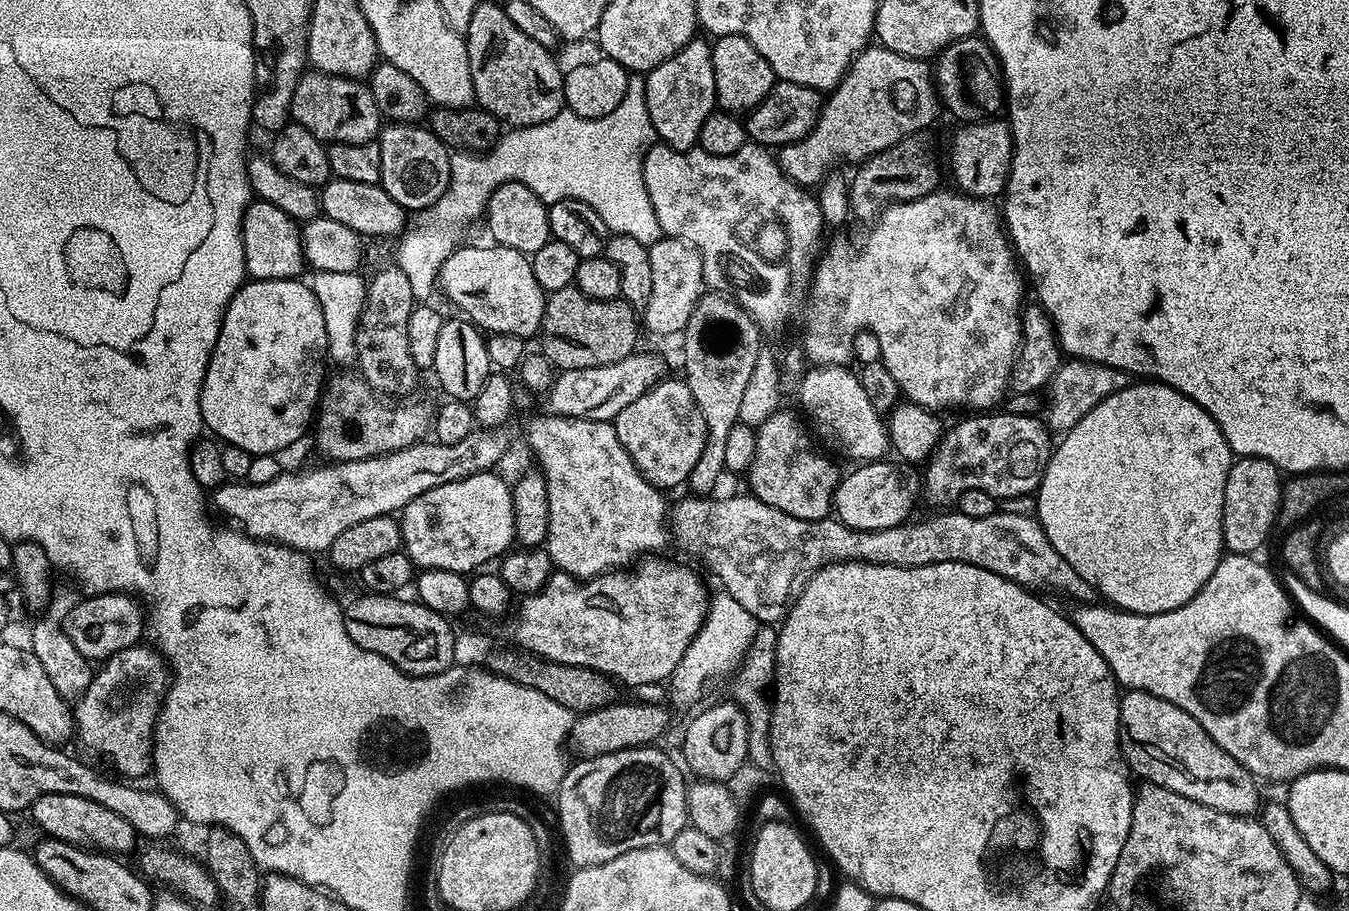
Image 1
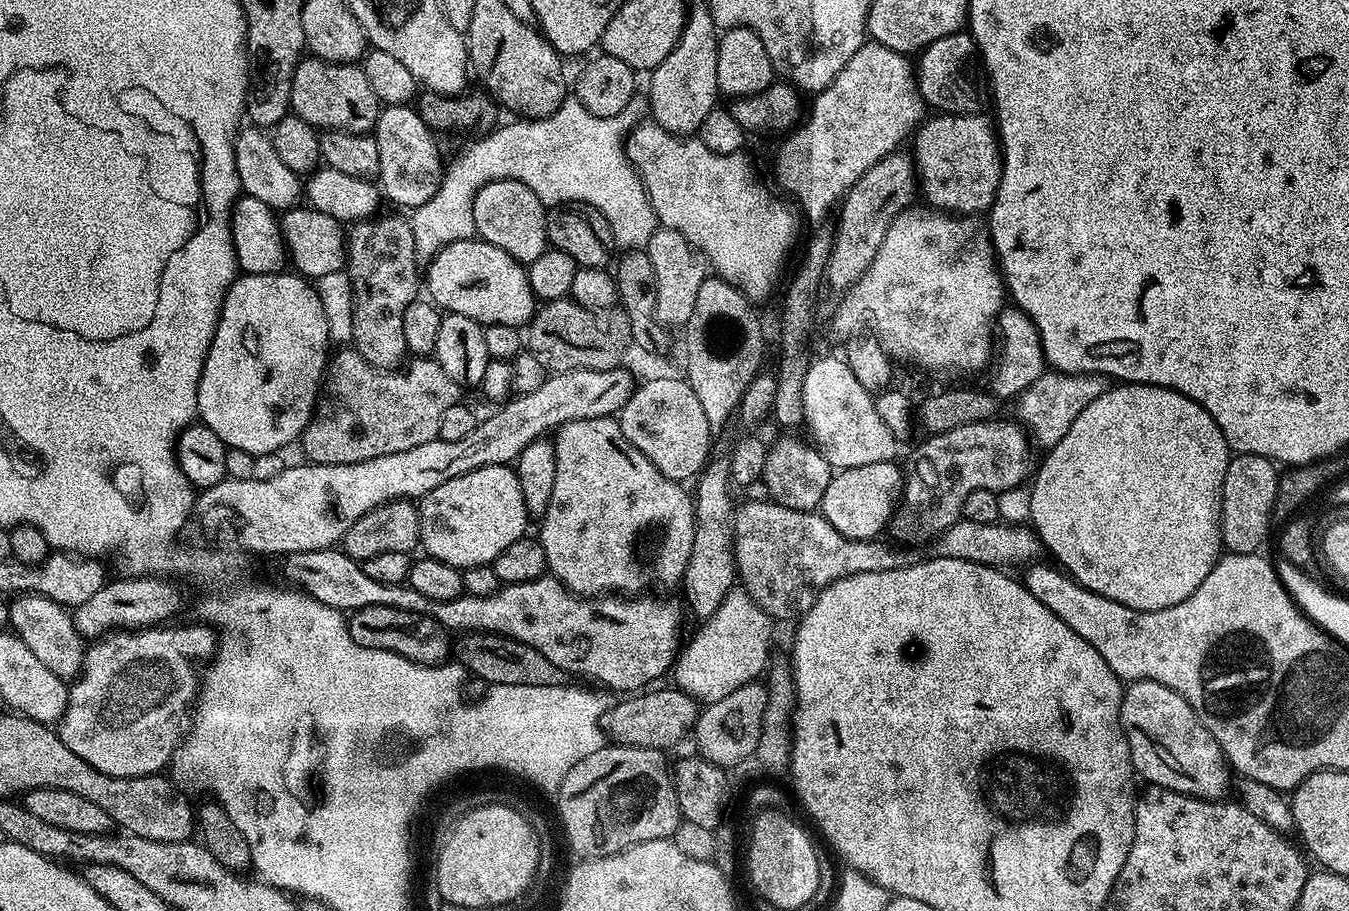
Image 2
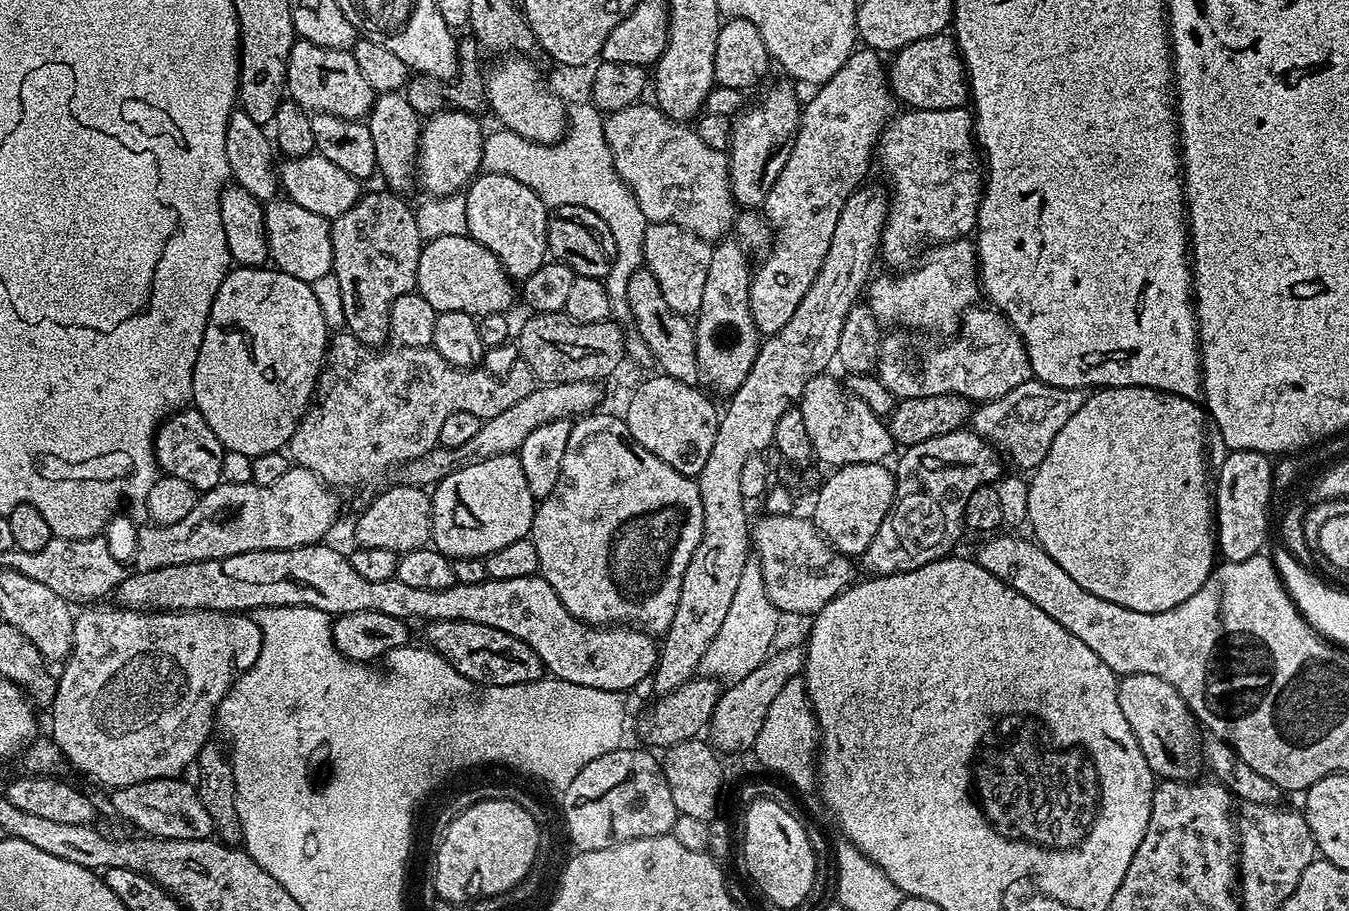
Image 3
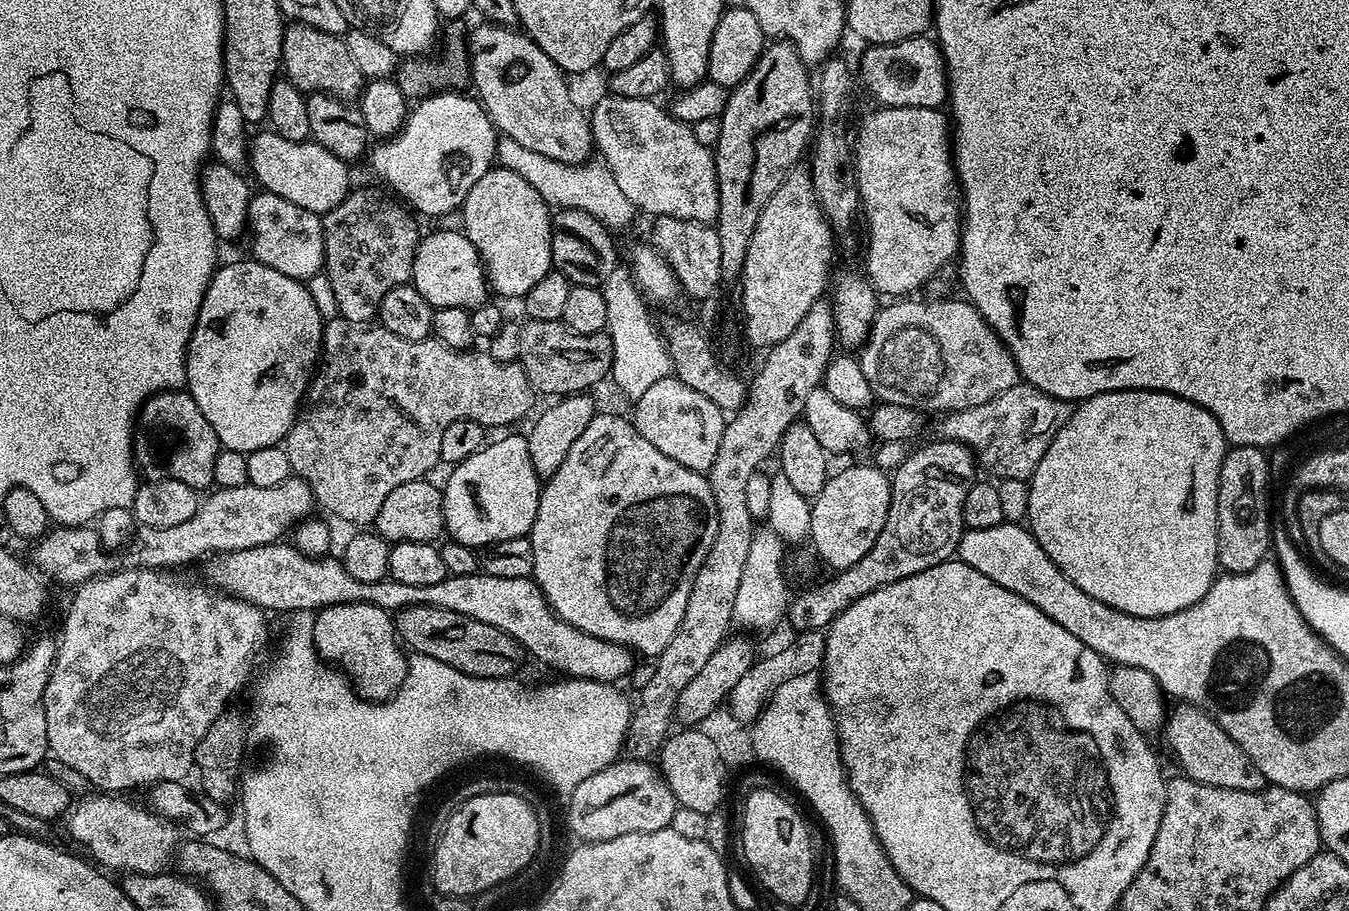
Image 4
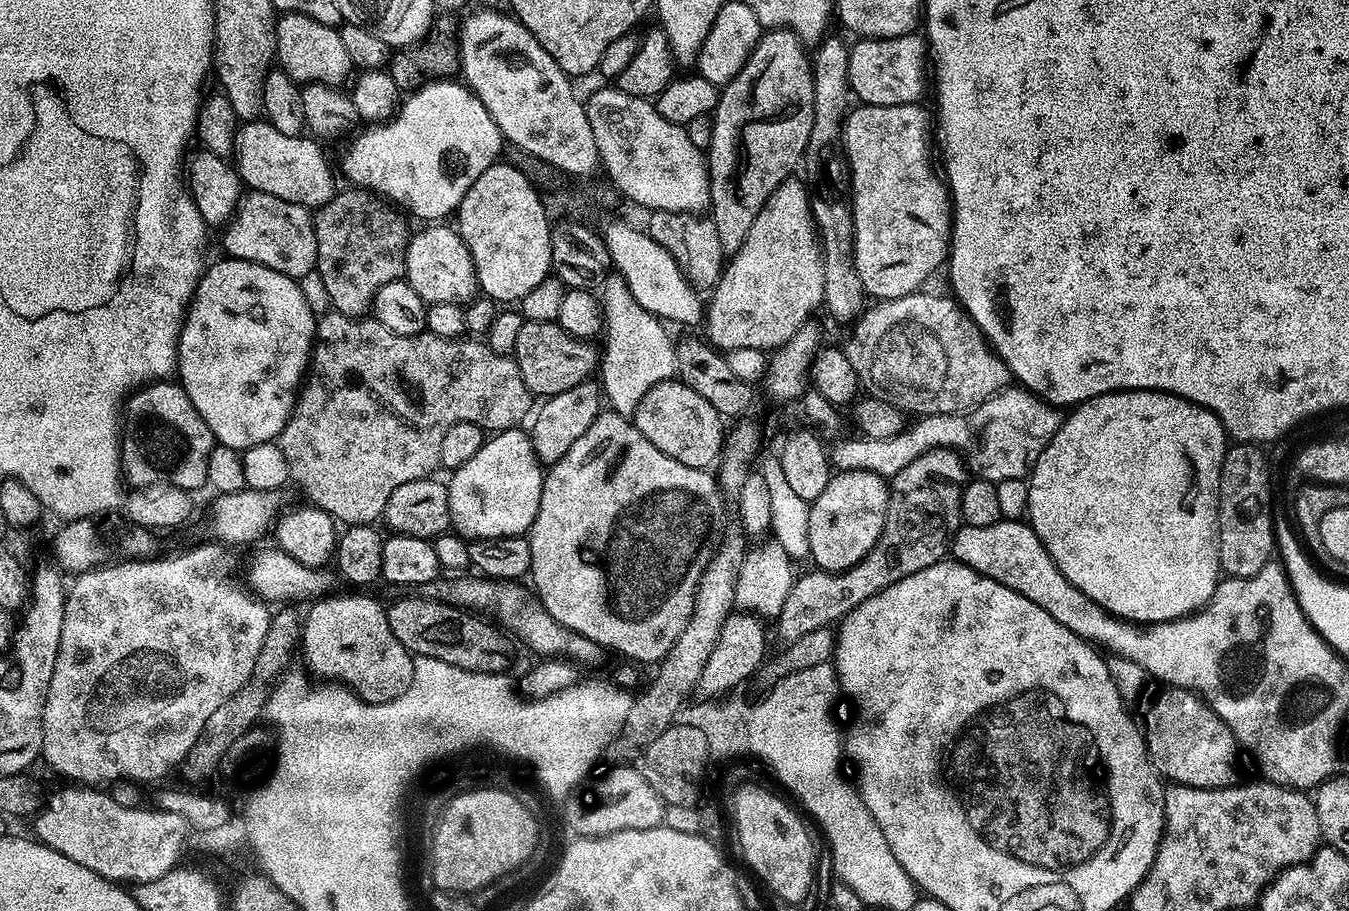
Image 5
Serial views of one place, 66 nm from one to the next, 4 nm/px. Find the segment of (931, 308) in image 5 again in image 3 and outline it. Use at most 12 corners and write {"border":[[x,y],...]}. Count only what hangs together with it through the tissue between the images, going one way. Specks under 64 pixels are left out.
{"border":[[991,306],[937,348],[889,331],[874,369],[897,400],[997,400],[1032,367]]}

